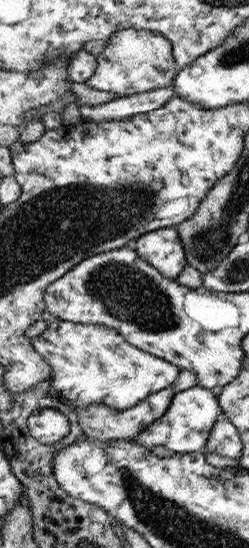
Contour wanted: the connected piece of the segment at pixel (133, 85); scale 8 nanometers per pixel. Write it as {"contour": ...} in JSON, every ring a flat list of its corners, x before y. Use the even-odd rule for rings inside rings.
{"contour":[[127,28,108,40,105,50,98,54,97,72,87,83,95,90,115,93,121,100,169,86,181,69,173,58,171,41,165,36,154,30]]}

